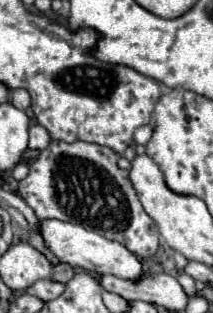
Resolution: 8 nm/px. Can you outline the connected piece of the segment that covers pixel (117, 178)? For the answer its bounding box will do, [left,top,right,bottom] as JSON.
[19,142,159,256]

